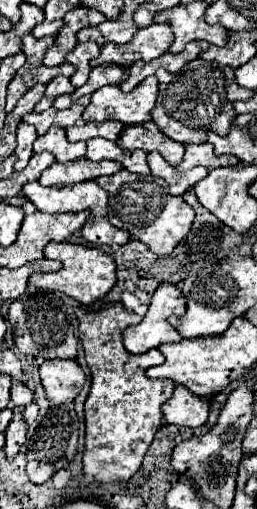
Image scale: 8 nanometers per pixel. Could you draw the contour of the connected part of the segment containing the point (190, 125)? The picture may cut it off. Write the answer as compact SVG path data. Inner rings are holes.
M197 57L189 61L179 73L167 73L165 69L157 69L155 75L159 79L159 95L151 117L161 133L183 145L205 143L209 131L219 135L229 133L231 123L237 117L233 111L233 103L227 99L227 83L235 81L233 69Z

